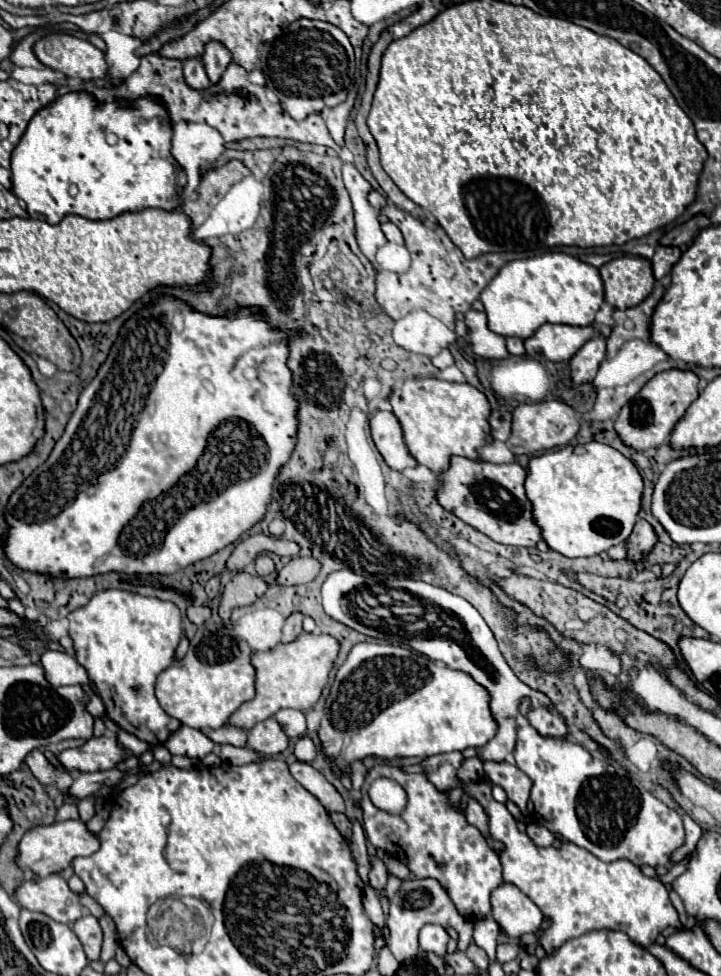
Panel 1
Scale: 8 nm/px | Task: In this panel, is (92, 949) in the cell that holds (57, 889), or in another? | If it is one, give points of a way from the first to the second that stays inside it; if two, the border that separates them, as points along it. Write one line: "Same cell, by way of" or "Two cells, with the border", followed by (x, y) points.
Two cells, with the border (72, 926), (73, 923), (76, 922), (76, 920), (79, 920), (80, 918), (82, 918), (83, 915), (85, 915), (86, 911)

